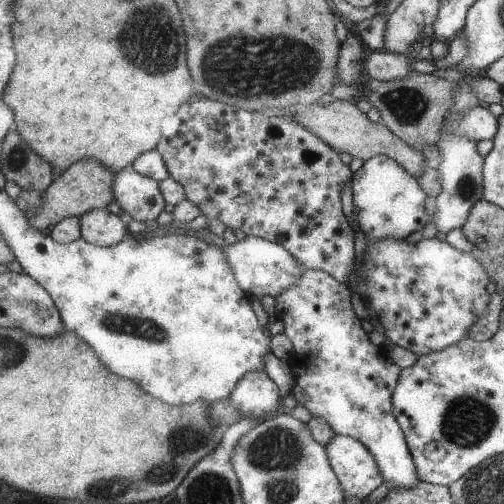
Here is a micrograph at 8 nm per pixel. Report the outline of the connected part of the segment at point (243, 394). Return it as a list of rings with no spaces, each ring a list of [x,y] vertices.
[[[265,370],[249,372],[230,398],[245,419],[263,420],[265,416],[275,416],[281,408],[279,386],[267,376]]]

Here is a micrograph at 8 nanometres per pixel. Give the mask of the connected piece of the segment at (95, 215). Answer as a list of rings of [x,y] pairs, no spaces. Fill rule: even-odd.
[[[95,208],[82,216],[82,237],[91,244],[111,246],[127,235],[127,224],[107,208]]]

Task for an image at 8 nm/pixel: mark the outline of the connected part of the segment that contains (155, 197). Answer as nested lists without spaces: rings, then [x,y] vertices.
[[[131,167],[116,173],[113,192],[122,210],[141,222],[150,223],[159,218],[167,206],[160,182],[133,171]]]

